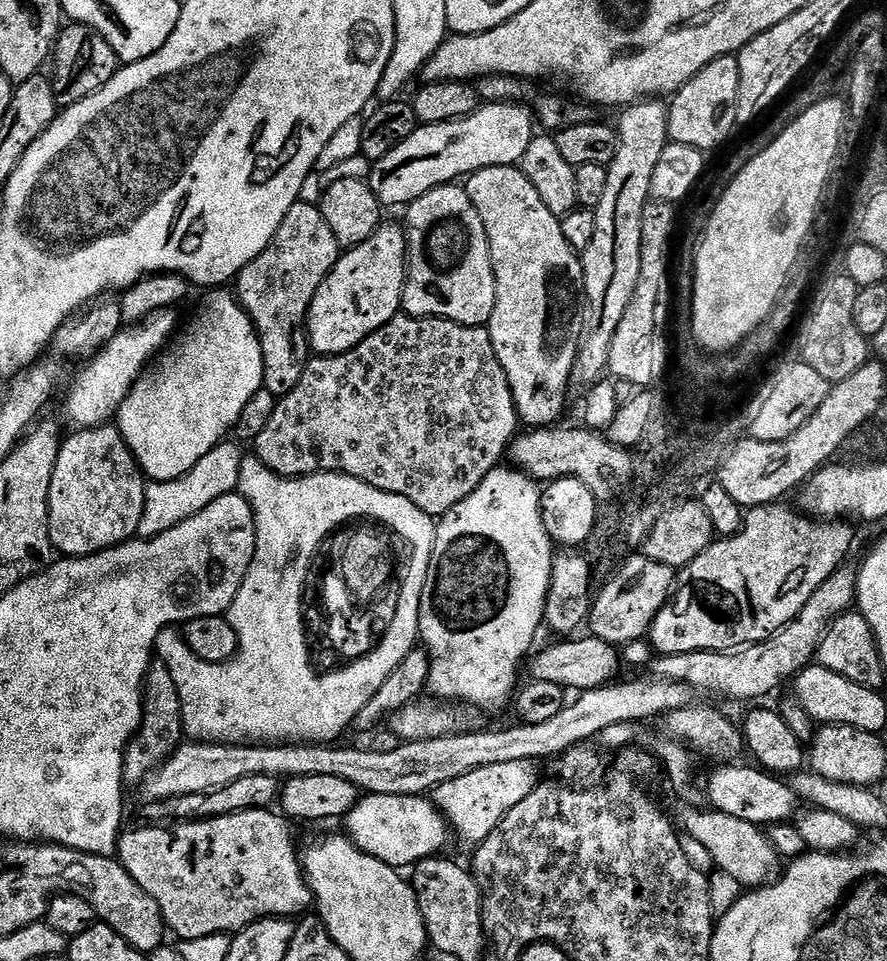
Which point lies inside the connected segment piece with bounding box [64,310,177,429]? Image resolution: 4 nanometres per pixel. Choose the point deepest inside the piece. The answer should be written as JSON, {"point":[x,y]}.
{"point":[98,391]}

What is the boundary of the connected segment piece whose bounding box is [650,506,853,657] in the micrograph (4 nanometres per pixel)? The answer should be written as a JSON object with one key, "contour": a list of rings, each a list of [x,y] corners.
{"contour":[[[784,506],[751,509],[741,531],[734,536],[717,539],[679,573],[678,587],[652,624],[650,633],[650,644],[661,657],[687,652],[730,652],[773,639],[783,633],[814,592],[849,559],[851,523],[817,522],[803,515],[791,516],[780,507]]]}

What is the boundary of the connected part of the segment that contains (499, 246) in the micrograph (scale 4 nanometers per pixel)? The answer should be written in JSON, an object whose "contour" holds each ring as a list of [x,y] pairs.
{"contour":[[[503,164],[473,172],[467,177],[466,191],[486,228],[492,273],[496,279],[496,305],[490,308],[486,325],[492,350],[512,386],[512,401],[516,403],[519,419],[536,430],[555,425],[564,412],[568,383],[573,383],[576,355],[580,353],[582,328],[576,325],[576,311],[582,308],[584,266],[581,257],[566,238],[561,217],[546,210],[542,198],[538,198],[538,190],[530,186],[530,178],[526,178],[519,167]]]}

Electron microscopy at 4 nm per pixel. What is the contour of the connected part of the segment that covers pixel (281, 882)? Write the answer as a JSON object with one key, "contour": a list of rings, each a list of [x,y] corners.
{"contour":[[[255,808],[245,812],[232,812],[229,816],[215,816],[213,820],[193,820],[191,822],[180,822],[175,826],[148,826],[152,828],[136,828],[133,832],[125,831],[118,841],[118,859],[124,868],[158,902],[160,913],[164,919],[169,933],[177,932],[181,941],[197,940],[207,936],[218,936],[221,934],[235,934],[259,920],[266,920],[270,916],[281,918],[297,918],[303,914],[307,908],[311,909],[314,904],[312,886],[308,882],[308,877],[304,870],[301,853],[296,853],[296,844],[292,841],[292,832],[288,829],[289,821],[283,815],[266,808]]]}

